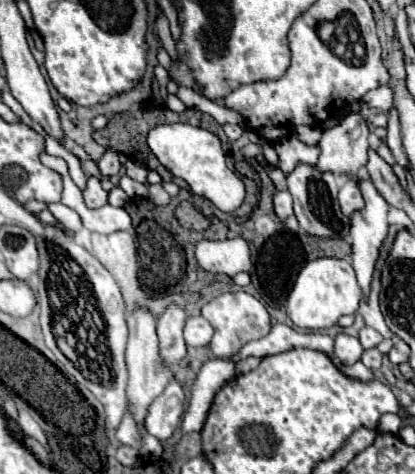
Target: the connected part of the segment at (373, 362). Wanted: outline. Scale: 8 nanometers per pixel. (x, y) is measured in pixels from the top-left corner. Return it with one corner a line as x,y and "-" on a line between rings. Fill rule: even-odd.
376,348
366,350
366,352
362,354
362,362
364,362
364,366
368,366
370,370
378,370
380,364
382,364
382,354
380,354

